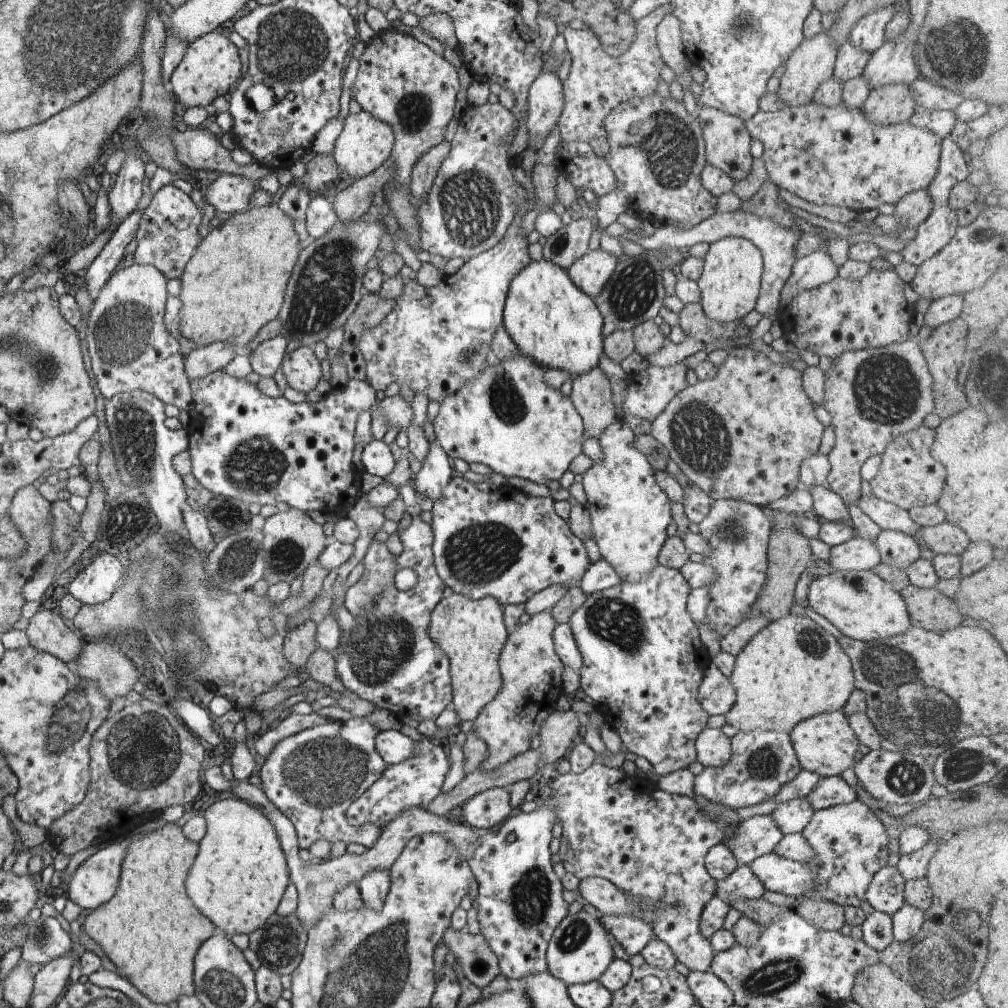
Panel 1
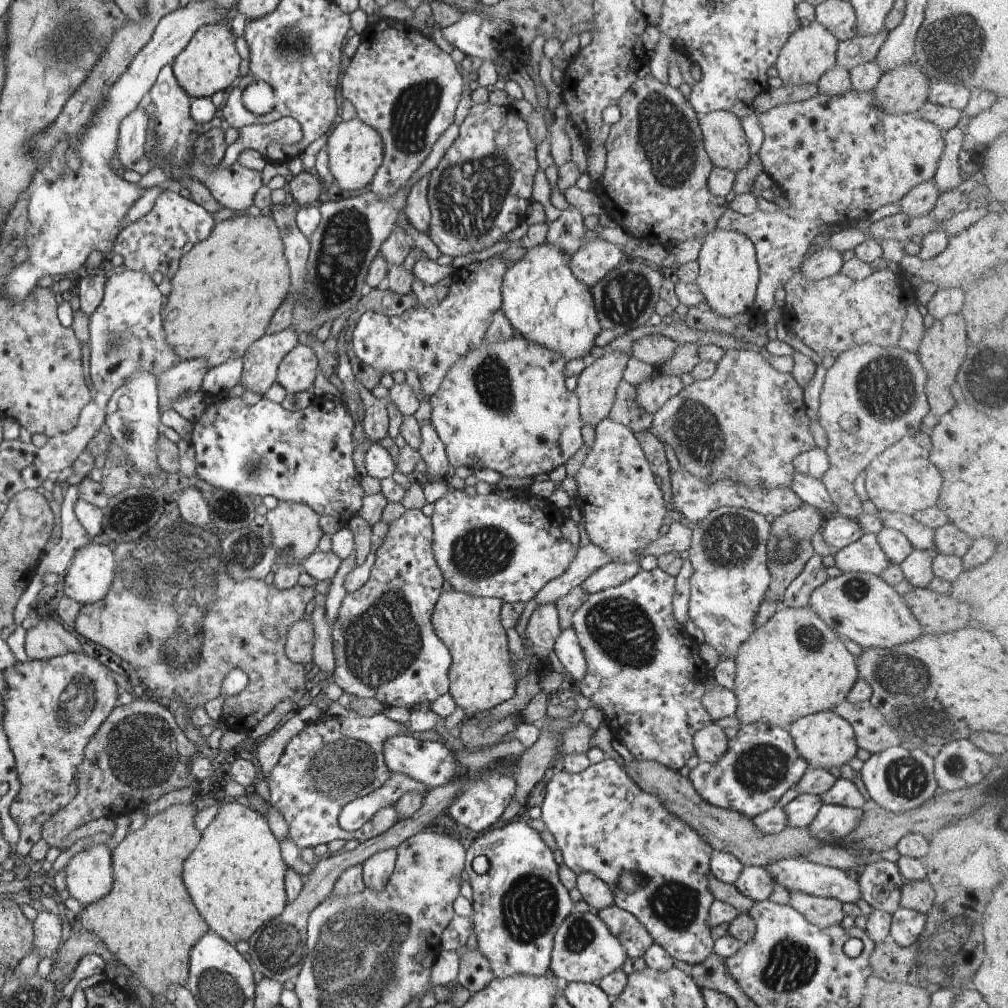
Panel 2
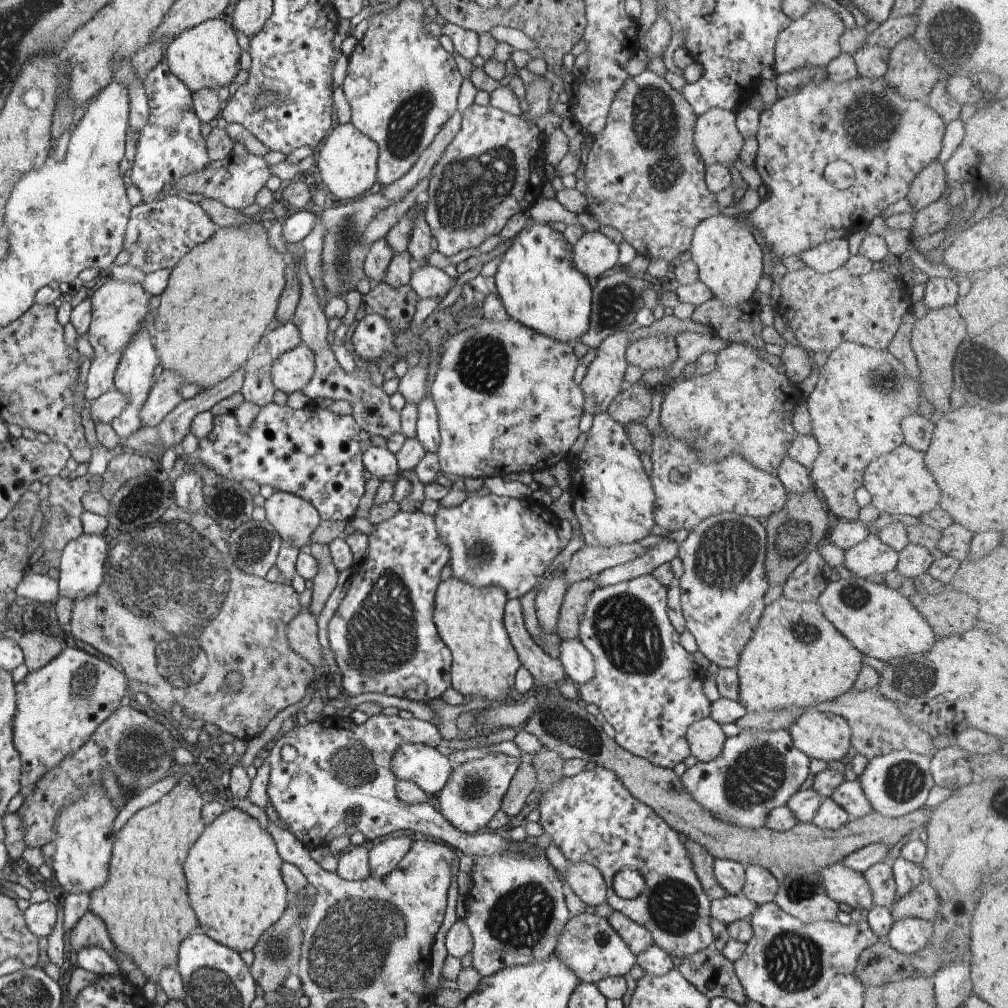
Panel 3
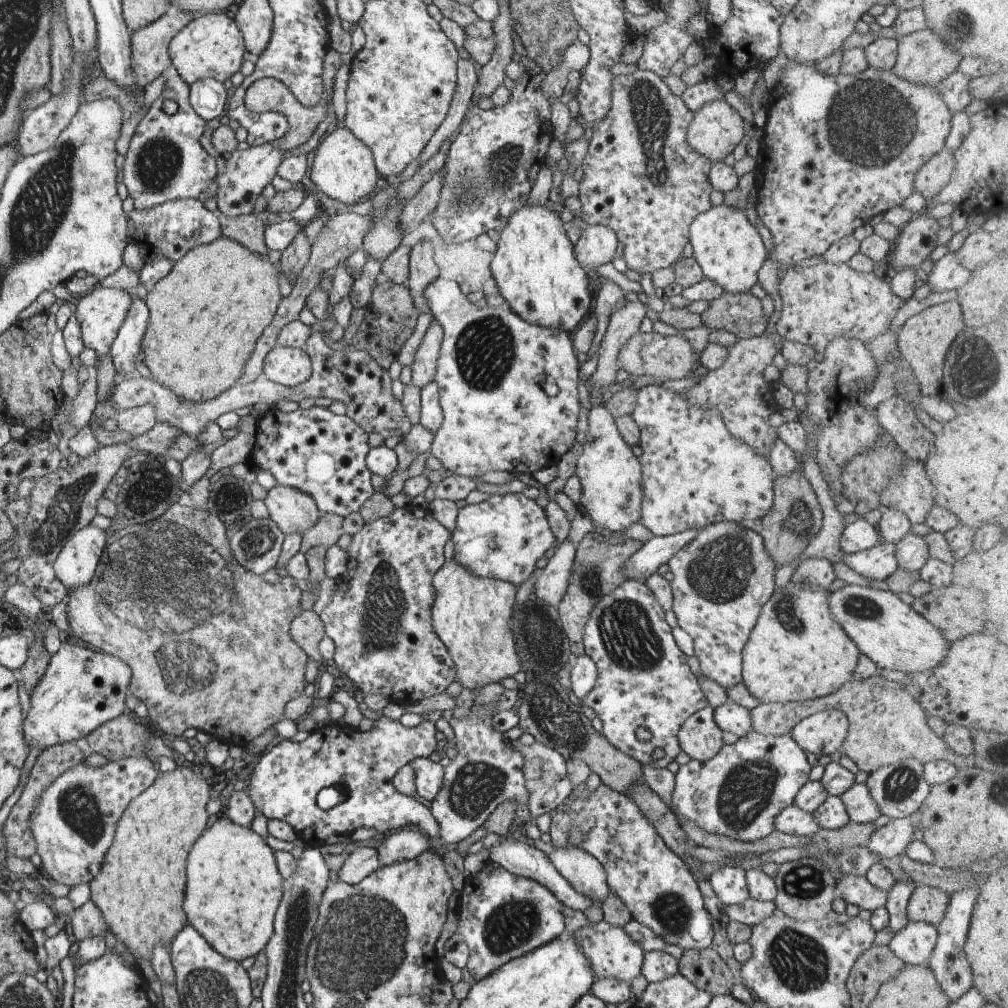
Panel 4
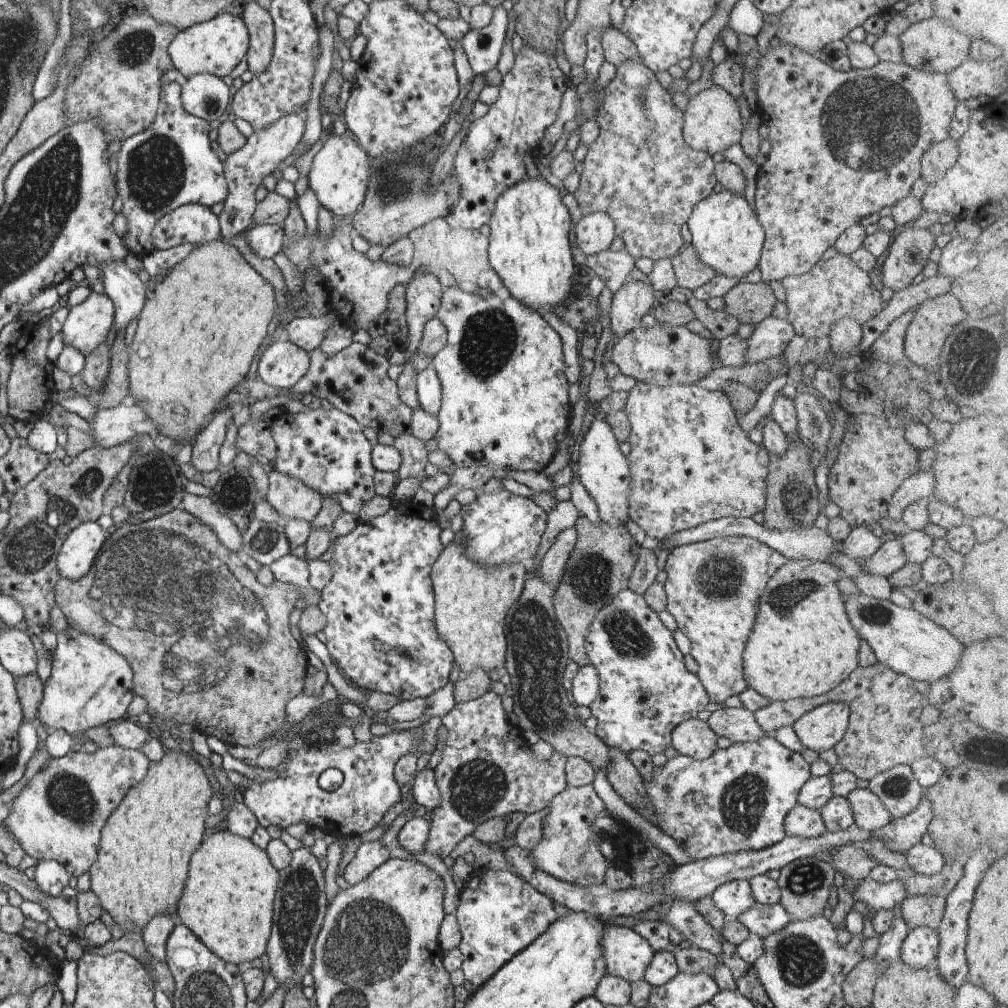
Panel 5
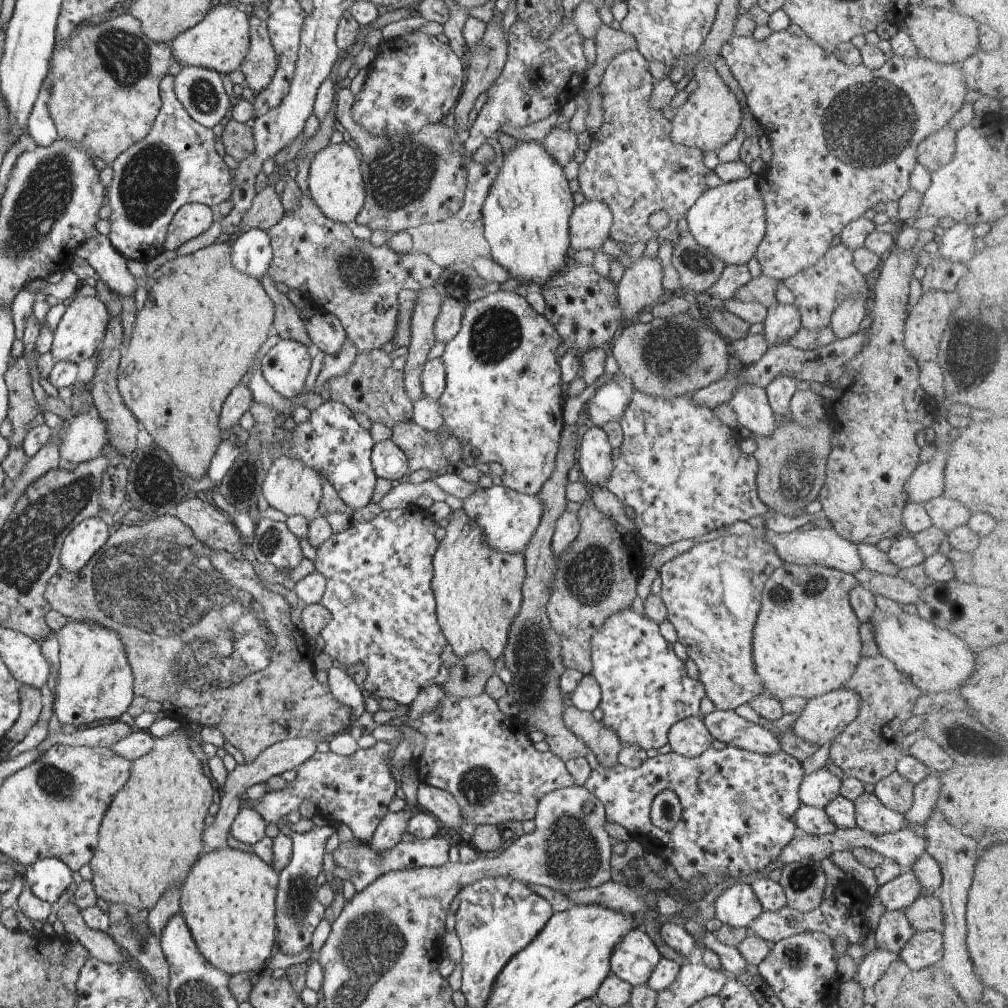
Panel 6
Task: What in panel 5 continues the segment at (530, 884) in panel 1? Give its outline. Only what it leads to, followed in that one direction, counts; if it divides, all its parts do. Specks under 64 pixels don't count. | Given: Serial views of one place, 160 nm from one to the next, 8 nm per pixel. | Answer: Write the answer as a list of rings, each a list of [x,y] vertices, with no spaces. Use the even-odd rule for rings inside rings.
[[[474,868],[473,873],[465,882],[459,893],[456,918],[460,927],[462,939],[459,949],[463,954],[460,968],[465,980],[478,988],[492,975],[495,975],[503,964],[506,964],[516,953],[524,950],[532,941],[543,935],[549,926],[557,919],[553,900],[536,890],[528,881],[522,880],[509,870],[492,870],[491,868]]]

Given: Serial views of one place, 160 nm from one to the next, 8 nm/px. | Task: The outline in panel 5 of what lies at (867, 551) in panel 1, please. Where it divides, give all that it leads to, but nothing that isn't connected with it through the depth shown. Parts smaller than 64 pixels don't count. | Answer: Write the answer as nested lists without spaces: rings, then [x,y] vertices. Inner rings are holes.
[[[899,538],[882,543],[870,558],[865,560],[862,568],[866,572],[880,577],[889,577],[893,572],[900,570],[907,563]]]

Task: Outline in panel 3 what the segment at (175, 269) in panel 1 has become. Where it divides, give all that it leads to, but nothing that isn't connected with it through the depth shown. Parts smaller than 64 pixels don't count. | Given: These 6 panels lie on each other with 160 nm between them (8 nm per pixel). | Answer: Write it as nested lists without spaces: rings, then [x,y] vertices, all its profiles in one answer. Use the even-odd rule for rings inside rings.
[[[166,195],[158,200],[142,202],[135,206],[131,214],[127,230],[129,244],[123,244],[124,250],[132,252],[127,265],[137,267],[146,275],[160,269],[170,271],[187,252],[208,240],[217,228],[198,203],[186,200],[180,195]]]

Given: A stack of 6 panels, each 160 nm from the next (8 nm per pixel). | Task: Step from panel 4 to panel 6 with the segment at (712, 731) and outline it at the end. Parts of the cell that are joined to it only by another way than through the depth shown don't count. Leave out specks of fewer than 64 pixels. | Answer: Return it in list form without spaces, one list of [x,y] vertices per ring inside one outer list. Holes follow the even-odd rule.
[[[688,717],[672,726],[669,730],[668,743],[675,753],[694,758],[710,748],[713,739],[702,720],[697,717]]]

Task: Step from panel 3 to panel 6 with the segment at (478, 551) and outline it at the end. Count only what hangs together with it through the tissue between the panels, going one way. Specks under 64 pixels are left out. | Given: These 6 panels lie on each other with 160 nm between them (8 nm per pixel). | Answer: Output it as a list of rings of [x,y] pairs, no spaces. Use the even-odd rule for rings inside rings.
[[[504,485],[476,489],[463,499],[463,509],[468,518],[479,524],[486,544],[493,551],[524,554],[532,535],[542,520],[543,503],[535,495],[527,495]]]

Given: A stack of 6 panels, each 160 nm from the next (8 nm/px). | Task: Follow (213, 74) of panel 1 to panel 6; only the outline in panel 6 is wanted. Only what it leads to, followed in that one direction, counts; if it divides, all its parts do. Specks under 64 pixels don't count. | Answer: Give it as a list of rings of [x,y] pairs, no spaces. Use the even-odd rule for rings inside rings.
[[[216,5],[195,27],[181,32],[180,36],[172,39],[172,56],[182,67],[204,67],[215,70],[221,75],[234,72],[242,64],[249,49],[249,10],[239,10],[236,6]]]

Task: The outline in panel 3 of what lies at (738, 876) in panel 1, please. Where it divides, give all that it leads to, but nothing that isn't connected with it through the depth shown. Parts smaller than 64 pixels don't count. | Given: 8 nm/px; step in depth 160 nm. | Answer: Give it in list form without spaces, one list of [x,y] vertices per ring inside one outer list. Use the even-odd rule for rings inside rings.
[[[760,865],[745,867],[745,883],[742,896],[757,905],[761,905],[772,902],[778,889],[779,882],[767,868]]]

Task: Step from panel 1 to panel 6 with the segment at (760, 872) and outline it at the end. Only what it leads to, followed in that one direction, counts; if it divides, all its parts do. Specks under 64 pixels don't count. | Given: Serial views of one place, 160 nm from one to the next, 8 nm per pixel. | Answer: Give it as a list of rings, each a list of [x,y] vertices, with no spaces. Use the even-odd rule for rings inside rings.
[[[910,870],[886,884],[879,885],[876,893],[887,910],[904,910],[920,896],[921,890],[919,878]]]

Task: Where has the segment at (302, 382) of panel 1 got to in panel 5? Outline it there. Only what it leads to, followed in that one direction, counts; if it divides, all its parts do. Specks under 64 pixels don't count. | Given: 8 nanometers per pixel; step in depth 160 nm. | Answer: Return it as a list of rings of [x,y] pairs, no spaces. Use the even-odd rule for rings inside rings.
[[[273,341],[259,356],[257,377],[270,386],[291,389],[309,366],[309,353],[305,350],[290,341]]]

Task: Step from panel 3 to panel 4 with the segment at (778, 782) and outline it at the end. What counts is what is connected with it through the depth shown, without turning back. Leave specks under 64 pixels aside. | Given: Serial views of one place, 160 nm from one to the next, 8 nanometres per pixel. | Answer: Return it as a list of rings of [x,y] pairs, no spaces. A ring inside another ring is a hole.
[[[752,730],[733,744],[724,743],[710,760],[700,762],[691,759],[687,764],[680,765],[674,775],[676,786],[671,804],[675,807],[671,809],[677,809],[683,818],[692,820],[710,834],[725,835],[744,842],[766,838],[775,829],[776,816],[793,804],[800,788],[811,780],[813,767],[804,751],[791,735],[763,735]]]

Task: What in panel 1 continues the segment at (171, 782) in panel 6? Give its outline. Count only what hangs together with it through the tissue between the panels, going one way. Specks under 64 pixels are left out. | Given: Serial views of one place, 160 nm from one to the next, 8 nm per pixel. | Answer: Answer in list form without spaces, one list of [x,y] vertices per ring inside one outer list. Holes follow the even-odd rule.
[[[166,822],[163,828],[139,834],[140,838],[128,846],[127,856],[124,856],[119,891],[107,904],[88,912],[82,926],[82,931],[98,943],[116,965],[120,977],[152,1003],[168,1006],[175,1005],[180,996],[195,995],[194,956],[198,948],[217,932],[214,924],[200,913],[187,896],[186,876],[198,855],[199,844],[188,840],[181,826],[182,822]]]

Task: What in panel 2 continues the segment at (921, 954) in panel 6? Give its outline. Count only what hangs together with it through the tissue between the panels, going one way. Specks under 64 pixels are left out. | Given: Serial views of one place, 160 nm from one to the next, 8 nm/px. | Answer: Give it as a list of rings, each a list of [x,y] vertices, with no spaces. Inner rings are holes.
[[[900,907],[891,916],[889,939],[900,947],[908,947],[917,942],[917,938],[925,930],[926,922],[926,915]]]

